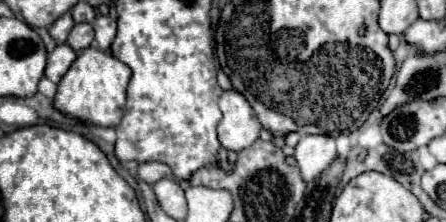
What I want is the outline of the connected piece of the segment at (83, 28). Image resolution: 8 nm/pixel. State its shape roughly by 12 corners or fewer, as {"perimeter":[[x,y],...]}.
{"perimeter":[[75,24],[67,44],[81,52],[93,44],[91,24]]}

